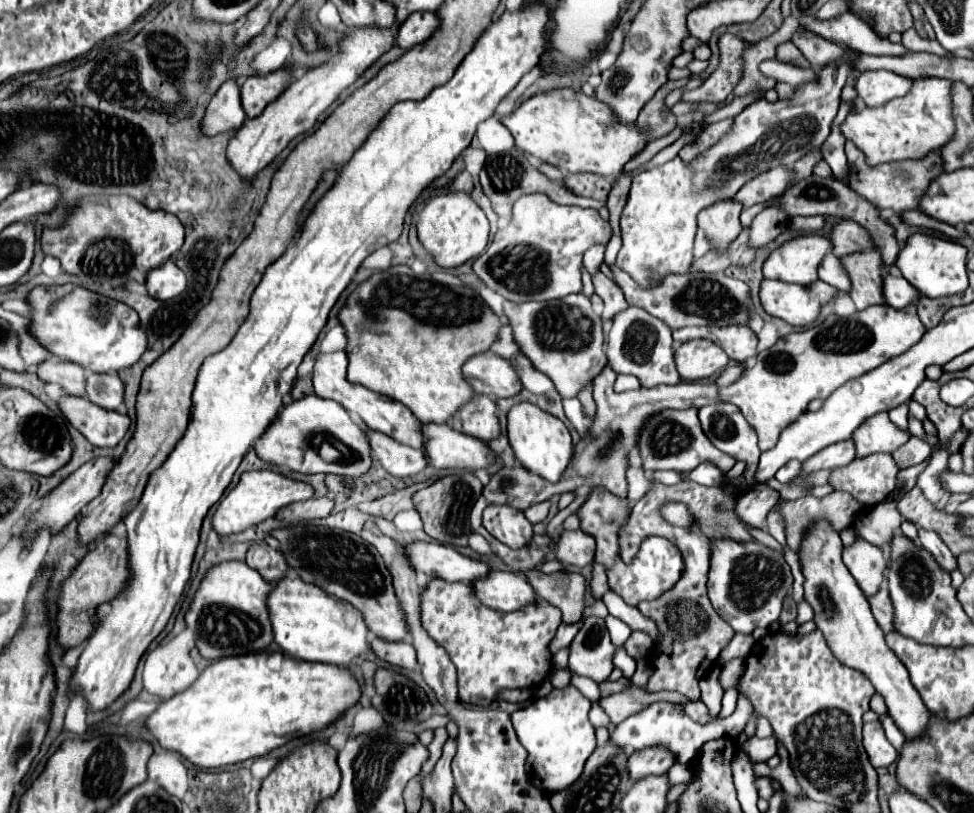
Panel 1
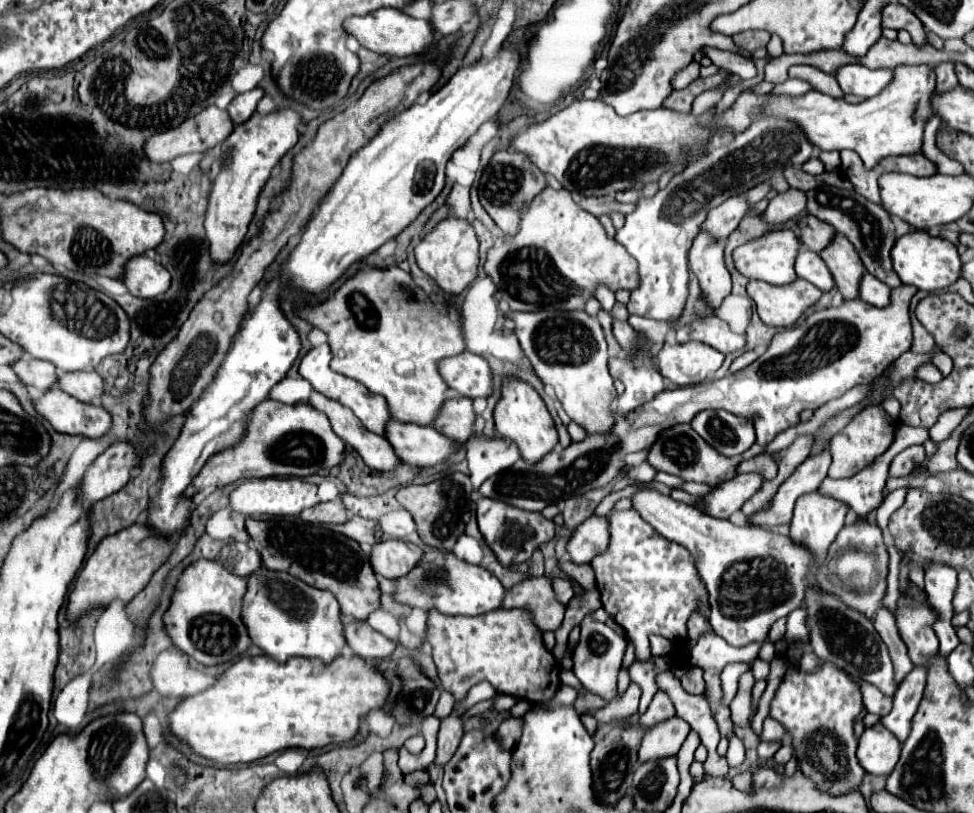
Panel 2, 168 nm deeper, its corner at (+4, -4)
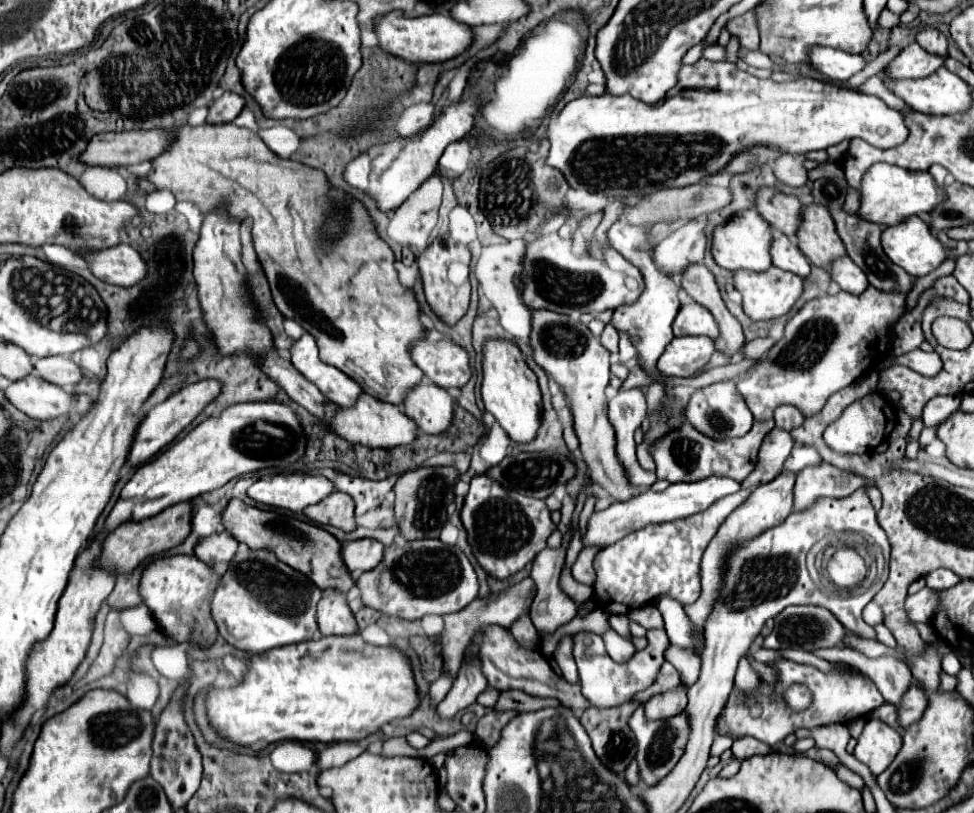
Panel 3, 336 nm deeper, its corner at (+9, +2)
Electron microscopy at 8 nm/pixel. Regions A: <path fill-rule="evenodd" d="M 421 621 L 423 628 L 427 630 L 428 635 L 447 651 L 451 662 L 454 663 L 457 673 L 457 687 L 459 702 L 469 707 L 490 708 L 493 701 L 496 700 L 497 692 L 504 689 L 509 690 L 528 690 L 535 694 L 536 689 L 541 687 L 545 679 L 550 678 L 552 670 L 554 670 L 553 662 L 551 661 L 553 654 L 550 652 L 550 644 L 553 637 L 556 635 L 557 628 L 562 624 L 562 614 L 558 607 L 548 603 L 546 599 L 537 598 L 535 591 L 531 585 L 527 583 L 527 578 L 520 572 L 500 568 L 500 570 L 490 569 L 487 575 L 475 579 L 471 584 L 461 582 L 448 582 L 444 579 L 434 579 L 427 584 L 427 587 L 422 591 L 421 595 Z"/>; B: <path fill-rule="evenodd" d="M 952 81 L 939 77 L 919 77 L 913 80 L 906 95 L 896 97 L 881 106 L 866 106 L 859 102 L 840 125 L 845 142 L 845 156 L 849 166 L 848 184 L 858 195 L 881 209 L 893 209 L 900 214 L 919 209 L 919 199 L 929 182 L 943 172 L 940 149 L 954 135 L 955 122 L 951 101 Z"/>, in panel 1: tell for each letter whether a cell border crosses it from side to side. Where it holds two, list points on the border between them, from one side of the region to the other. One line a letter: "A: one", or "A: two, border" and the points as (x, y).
A: two, border (470, 584), (472, 594), (485, 606), (495, 610), (515, 610), (537, 598)
B: two, border (846, 140), (863, 153), (870, 166), (921, 158), (931, 150), (939, 152)

